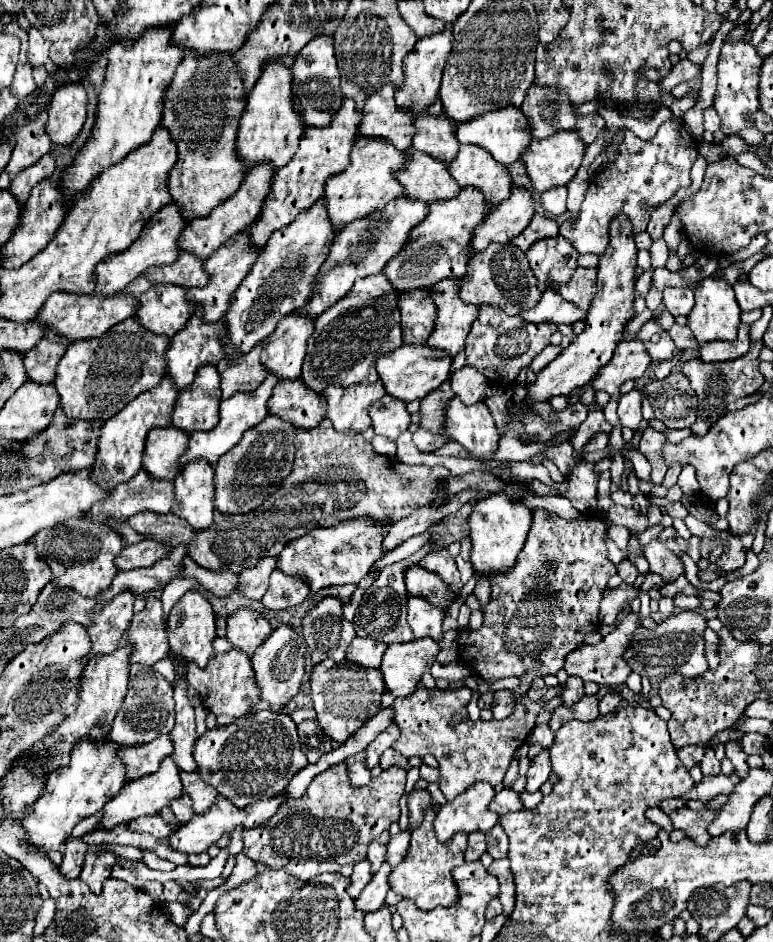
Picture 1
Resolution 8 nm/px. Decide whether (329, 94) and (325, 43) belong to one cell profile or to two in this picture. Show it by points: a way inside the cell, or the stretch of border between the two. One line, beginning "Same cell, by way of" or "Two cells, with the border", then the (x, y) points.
Same cell, by way of (320, 69)

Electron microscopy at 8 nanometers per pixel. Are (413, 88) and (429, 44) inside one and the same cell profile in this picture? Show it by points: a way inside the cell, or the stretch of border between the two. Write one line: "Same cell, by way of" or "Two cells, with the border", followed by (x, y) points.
Same cell, by way of (424, 57)

